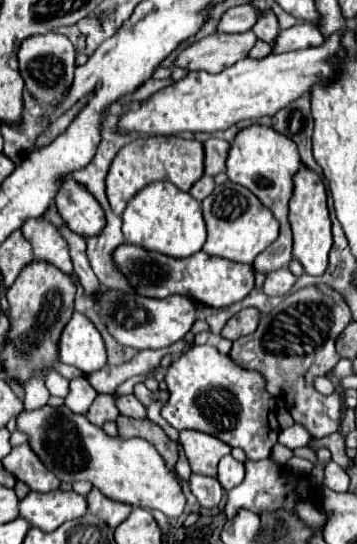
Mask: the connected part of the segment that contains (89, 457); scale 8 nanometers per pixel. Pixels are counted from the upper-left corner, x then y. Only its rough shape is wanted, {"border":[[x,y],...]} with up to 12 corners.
{"border":[[67,406],[17,428],[59,480],[169,518],[185,494],[153,444]]}

